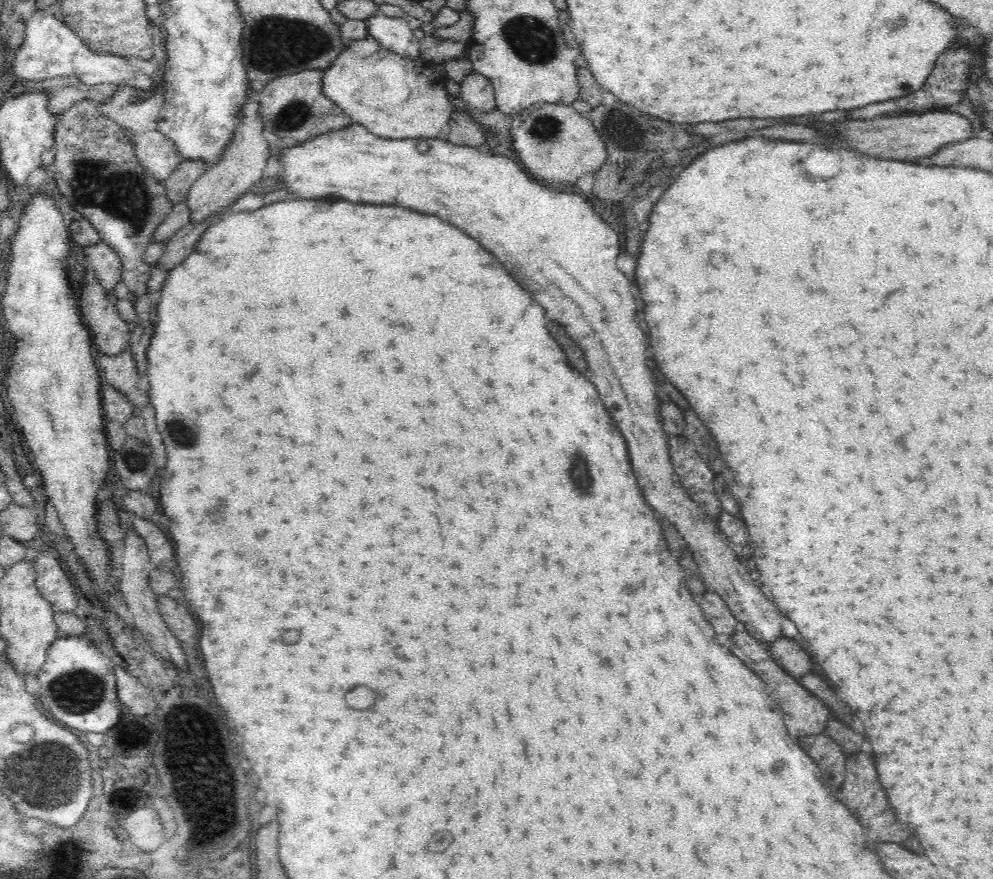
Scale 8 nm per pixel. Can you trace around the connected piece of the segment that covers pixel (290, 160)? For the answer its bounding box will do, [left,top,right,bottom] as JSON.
[276,123,785,647]

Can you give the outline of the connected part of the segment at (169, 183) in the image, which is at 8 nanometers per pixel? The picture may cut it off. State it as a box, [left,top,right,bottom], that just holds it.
[164,161,208,204]

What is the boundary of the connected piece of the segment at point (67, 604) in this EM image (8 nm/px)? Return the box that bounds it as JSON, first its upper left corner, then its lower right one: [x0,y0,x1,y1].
[31,554,77,611]

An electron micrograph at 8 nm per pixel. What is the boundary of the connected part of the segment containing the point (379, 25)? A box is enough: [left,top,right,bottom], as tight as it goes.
[365,12,420,58]

